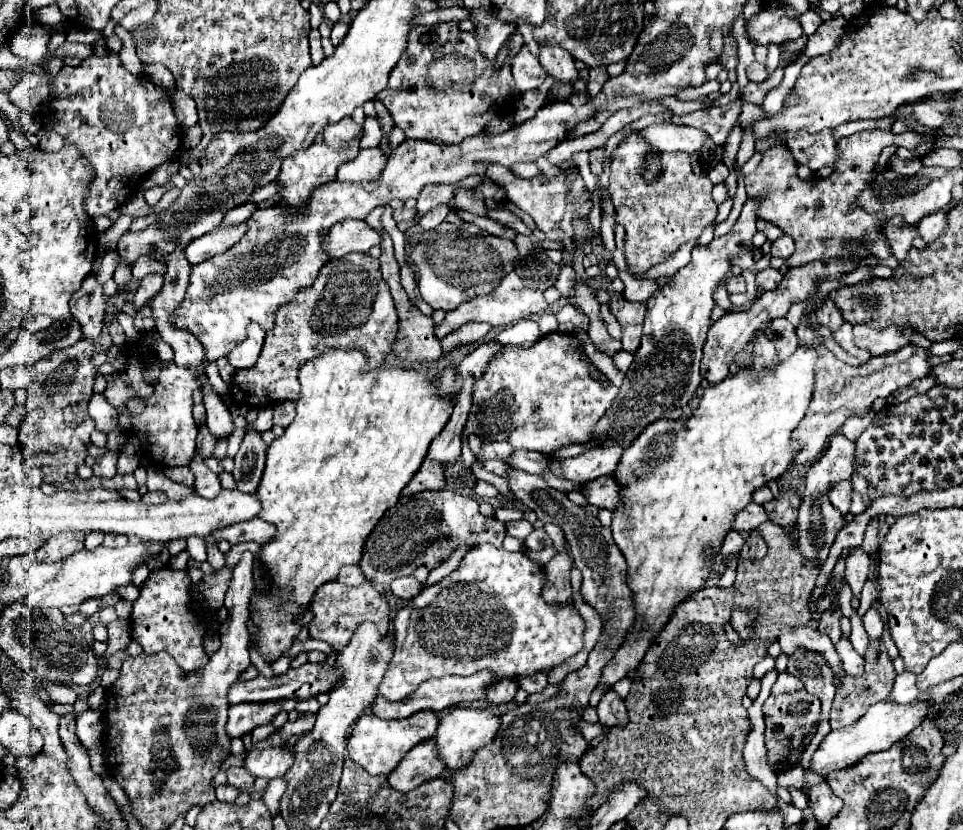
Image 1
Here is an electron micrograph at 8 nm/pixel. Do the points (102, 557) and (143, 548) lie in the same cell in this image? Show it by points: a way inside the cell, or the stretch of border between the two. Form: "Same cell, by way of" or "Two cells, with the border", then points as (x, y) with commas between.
Same cell, by way of (123, 553)

